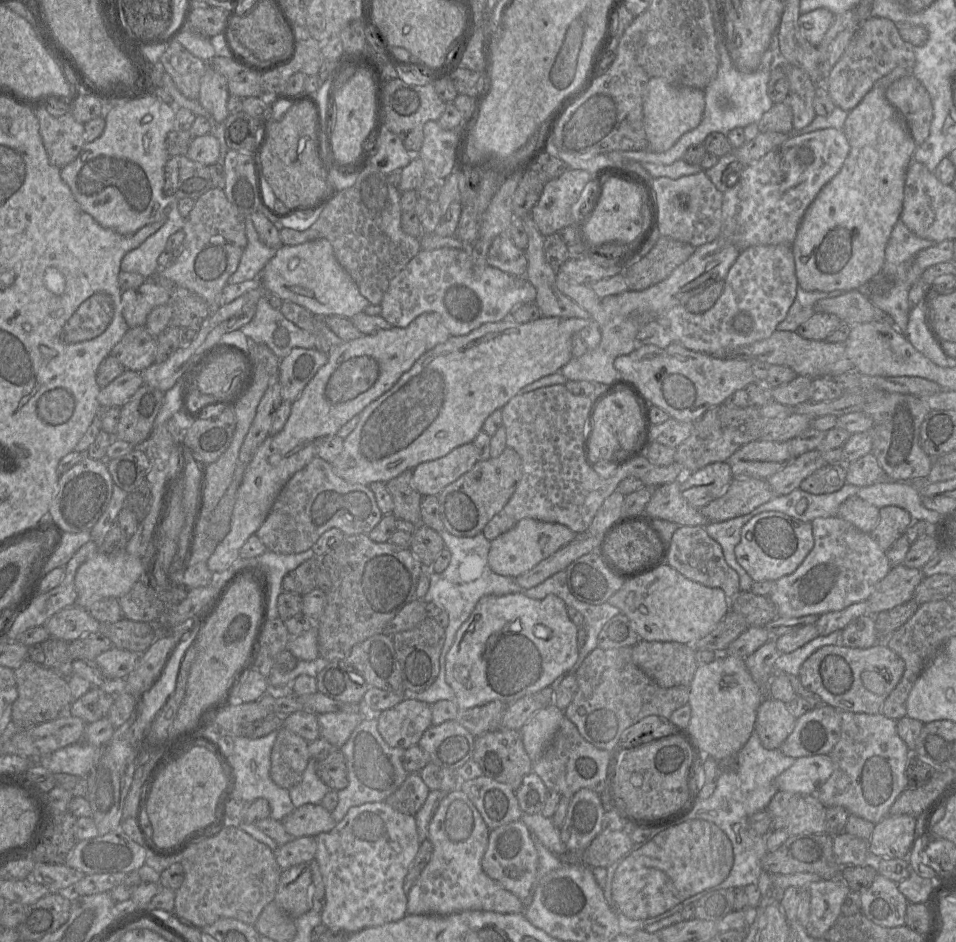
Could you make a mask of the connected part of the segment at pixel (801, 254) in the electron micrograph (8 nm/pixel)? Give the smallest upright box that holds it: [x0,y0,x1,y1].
[792,65,918,292]

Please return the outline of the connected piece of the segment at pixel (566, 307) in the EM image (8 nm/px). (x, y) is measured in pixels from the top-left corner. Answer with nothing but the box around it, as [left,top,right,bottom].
[521,215,590,319]

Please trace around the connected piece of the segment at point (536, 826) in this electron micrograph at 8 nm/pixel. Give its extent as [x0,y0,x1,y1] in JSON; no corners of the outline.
[521,813,568,855]

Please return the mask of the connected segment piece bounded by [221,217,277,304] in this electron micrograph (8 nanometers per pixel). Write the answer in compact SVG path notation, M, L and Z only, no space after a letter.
M249 217L245 218L247 245L236 271L228 278L222 290L221 304L228 304L252 289L258 289L261 282L257 279L267 262L274 257L277 248L266 246Z

